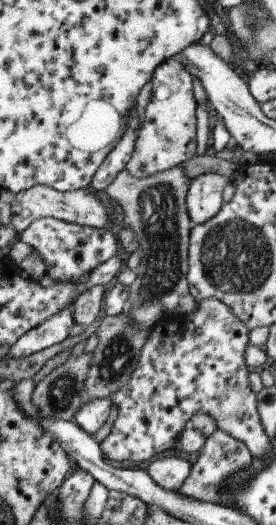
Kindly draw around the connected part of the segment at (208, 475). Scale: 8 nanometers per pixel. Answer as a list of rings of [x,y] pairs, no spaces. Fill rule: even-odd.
[[[217,428],[205,438],[205,443],[198,452],[199,455],[191,464],[187,479],[181,483],[181,487],[175,493],[181,495],[181,497],[189,497],[193,501],[219,504],[223,499],[223,495],[219,495],[219,491],[223,491],[225,479],[239,471],[243,471],[243,467],[247,467],[251,463],[252,455],[243,443],[229,437],[227,433],[223,433],[221,429]]]

